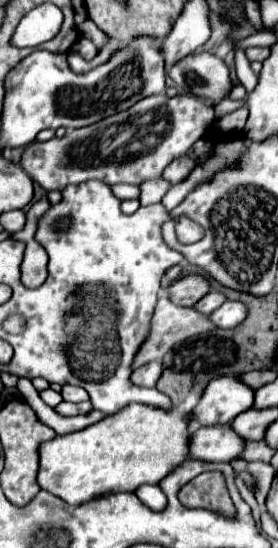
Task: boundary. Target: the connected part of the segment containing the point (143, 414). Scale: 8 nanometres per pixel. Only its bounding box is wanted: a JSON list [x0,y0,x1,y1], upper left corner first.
[38,405,190,505]

